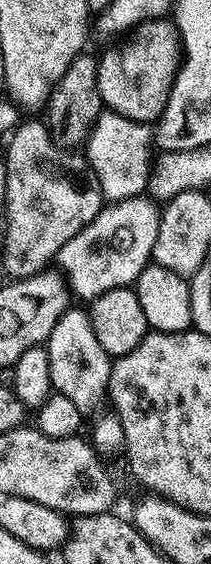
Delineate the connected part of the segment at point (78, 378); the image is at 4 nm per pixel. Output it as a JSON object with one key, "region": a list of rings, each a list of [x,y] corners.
{"region":[[[71,308],[65,310],[56,320],[56,328],[52,328],[52,332],[44,345],[48,352],[48,372],[52,372],[53,389],[57,393],[68,396],[68,400],[72,400],[72,404],[76,404],[76,408],[80,408],[83,416],[90,416],[94,413],[97,415],[99,413],[98,405],[101,402],[105,403],[108,398],[112,359],[110,355],[104,352],[104,348],[100,348],[100,340],[96,340],[96,332],[92,332],[89,313],[85,309]]]}

